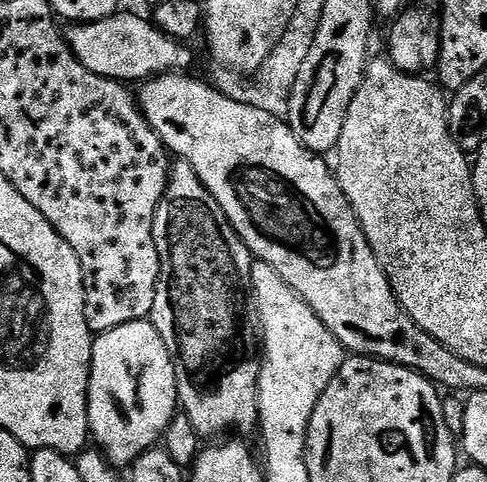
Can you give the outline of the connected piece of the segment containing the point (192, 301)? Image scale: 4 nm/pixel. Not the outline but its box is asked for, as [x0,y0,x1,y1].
[151,159,263,439]

